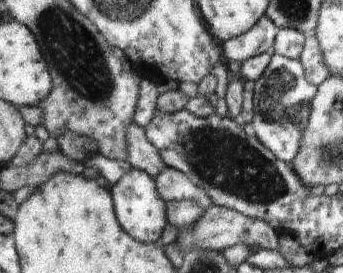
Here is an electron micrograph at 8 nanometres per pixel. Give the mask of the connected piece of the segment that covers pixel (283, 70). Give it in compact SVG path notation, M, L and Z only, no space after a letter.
M274 52L264 73L255 81L254 115L251 121L255 136L284 163L290 165L298 153L300 138L309 118L309 105L316 92L317 87L306 81L300 60L293 60Z

